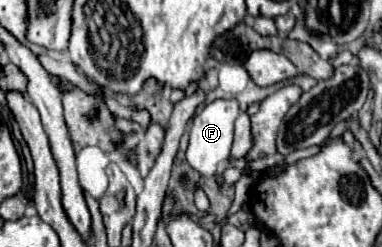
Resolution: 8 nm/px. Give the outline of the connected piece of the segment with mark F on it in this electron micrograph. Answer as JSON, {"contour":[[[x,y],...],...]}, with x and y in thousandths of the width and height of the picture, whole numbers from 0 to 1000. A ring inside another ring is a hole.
{"contour":[[[558,405],[552,421],[537,421],[537,437],[505,478],[500,526],[495,526],[495,599],[490,599],[490,656],[526,704],[526,713],[558,713],[599,640],[605,583],[610,583],[610,502],[626,470],[620,405]]]}

